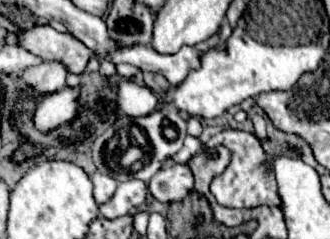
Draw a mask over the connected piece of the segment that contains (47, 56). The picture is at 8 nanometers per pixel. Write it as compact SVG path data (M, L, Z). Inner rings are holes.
M33 26L25 34L19 34L19 46L39 56L45 62L65 62L69 74L83 74L91 58L97 58L95 50L89 50L69 32L61 34L51 26Z

